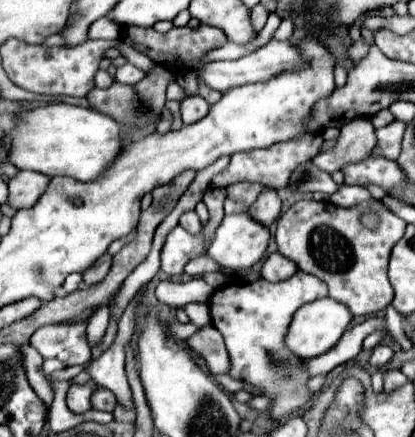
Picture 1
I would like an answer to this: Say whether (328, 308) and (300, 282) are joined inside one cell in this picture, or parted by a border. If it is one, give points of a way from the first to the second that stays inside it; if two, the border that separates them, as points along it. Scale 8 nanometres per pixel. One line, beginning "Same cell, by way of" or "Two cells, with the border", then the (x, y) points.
Two cells, with the border (304, 360), (299, 355), (294, 354), (285, 343), (293, 315), (303, 305), (308, 305), (313, 301), (318, 301), (328, 296)

